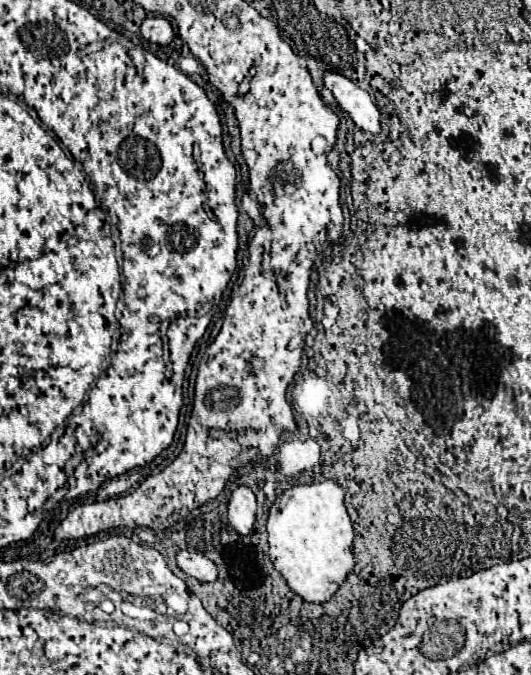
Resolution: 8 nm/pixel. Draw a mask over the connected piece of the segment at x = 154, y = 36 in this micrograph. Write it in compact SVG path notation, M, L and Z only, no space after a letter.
M162 15L146 17L140 29L142 29L144 39L148 39L152 43L158 43L158 45L168 45L174 39L172 25Z

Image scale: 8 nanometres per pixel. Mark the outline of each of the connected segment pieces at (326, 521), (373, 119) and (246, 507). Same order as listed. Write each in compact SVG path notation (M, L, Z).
M336 479L292 485L270 507L268 543L274 567L304 601L326 601L354 567L354 527L346 509L346 489Z
M324 71L322 79L324 87L332 91L338 105L352 117L356 127L368 133L380 133L380 111L364 89L336 71Z
M248 487L232 491L228 501L228 521L240 535L248 535L252 531L256 521L256 497Z

